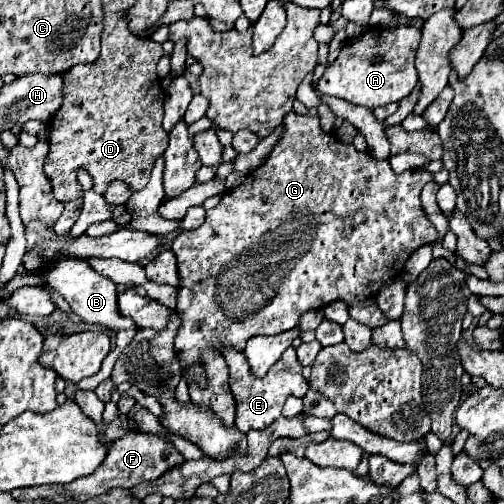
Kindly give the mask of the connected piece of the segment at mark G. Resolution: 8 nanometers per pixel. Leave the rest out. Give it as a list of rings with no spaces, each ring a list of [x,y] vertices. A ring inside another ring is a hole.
[[[292,112],[284,124],[286,130],[266,162],[248,174],[238,188],[228,190],[220,204],[206,212],[202,226],[180,232],[172,242],[180,274],[176,312],[182,320],[174,342],[176,358],[182,366],[182,378],[202,388],[208,386],[200,364],[202,350],[242,350],[252,336],[272,336],[298,326],[298,318],[308,310],[322,310],[334,300],[350,306],[358,298],[374,296],[384,284],[400,278],[408,256],[418,246],[438,238],[420,206],[420,192],[432,174],[424,170],[394,174],[388,160],[376,160],[368,152],[358,152],[352,144],[342,144],[322,132],[318,116]]]

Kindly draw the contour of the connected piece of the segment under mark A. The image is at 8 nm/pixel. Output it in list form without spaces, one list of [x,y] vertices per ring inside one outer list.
[[[404,24],[396,28],[368,28],[362,36],[352,38],[342,46],[338,58],[326,68],[326,72],[318,80],[318,94],[336,96],[370,110],[390,102],[400,102],[414,90],[418,82],[416,68],[412,66],[416,42],[420,42],[420,30],[416,26]]]

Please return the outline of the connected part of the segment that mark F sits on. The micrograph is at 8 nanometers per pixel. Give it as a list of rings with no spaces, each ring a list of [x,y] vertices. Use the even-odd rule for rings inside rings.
[[[130,430],[124,438],[116,440],[112,448],[108,450],[106,460],[90,474],[84,478],[78,478],[76,482],[70,482],[68,486],[32,486],[32,488],[14,488],[10,494],[16,500],[36,500],[36,498],[52,498],[56,494],[64,494],[76,500],[88,500],[96,494],[104,494],[104,490],[110,488],[128,488],[132,490],[134,486],[140,484],[140,480],[156,480],[160,472],[168,470],[168,466],[180,466],[184,458],[174,450],[172,444],[168,444],[164,438],[154,436],[154,434],[142,434]]]

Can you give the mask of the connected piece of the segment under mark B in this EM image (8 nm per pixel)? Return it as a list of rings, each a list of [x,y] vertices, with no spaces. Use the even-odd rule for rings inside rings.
[[[26,254],[24,256],[24,268],[28,272],[38,272],[42,266],[48,266],[46,284],[64,296],[64,300],[70,304],[72,312],[78,314],[84,324],[98,324],[98,326],[104,326],[110,332],[136,328],[134,320],[130,316],[122,316],[120,310],[118,310],[116,284],[110,278],[104,278],[104,276],[96,274],[86,262],[80,262],[78,258],[72,258],[72,260],[58,260],[56,264],[50,266],[48,260],[42,258],[40,254]]]

